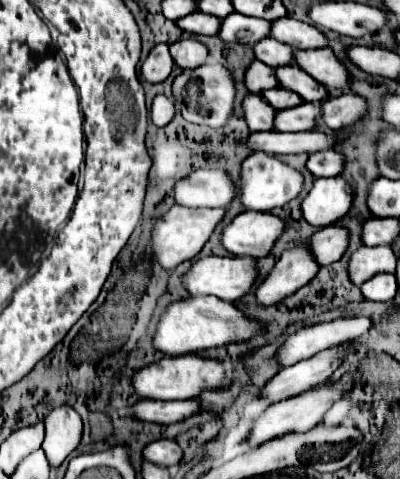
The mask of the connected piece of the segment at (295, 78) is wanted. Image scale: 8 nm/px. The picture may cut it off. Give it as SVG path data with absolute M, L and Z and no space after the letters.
M297 65L277 67L275 77L277 77L281 87L295 91L299 97L303 97L303 101L323 101L323 99L327 99L327 89L321 83L317 83L315 79L311 79Z

